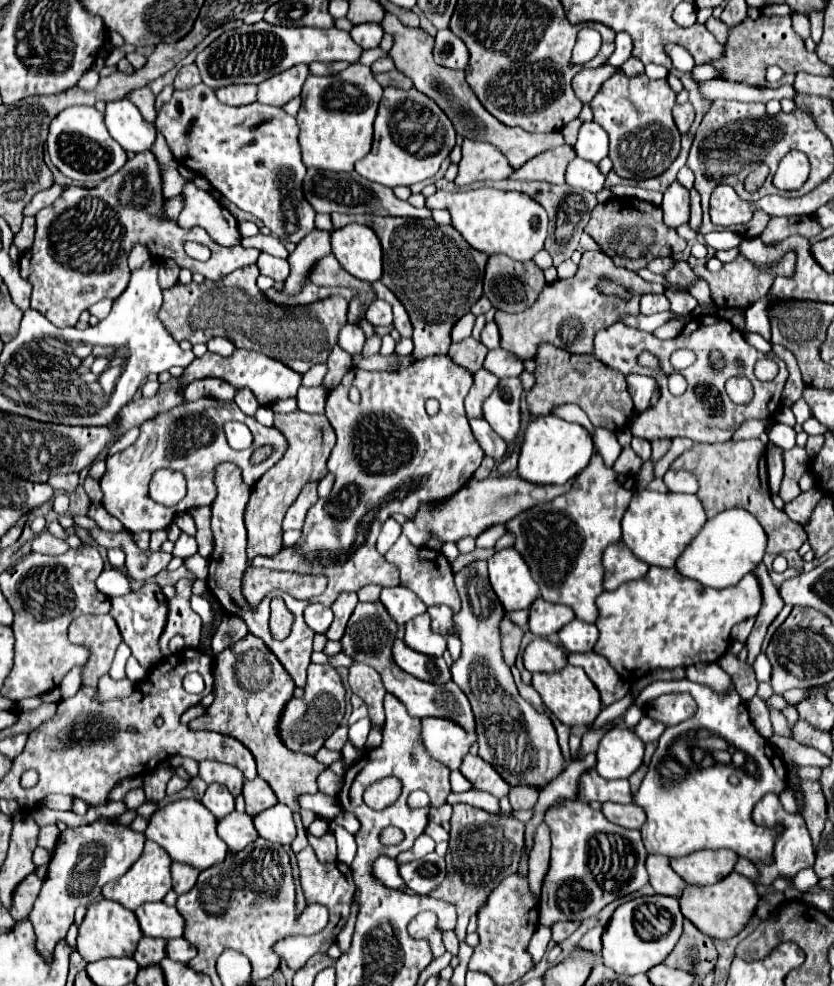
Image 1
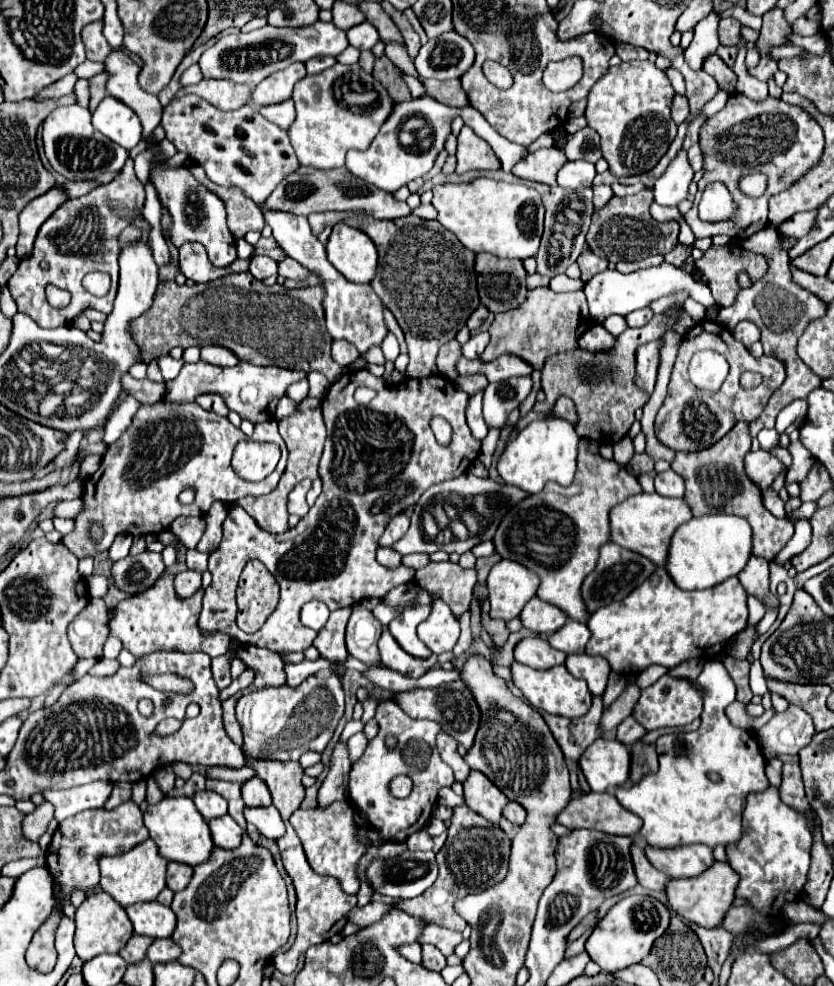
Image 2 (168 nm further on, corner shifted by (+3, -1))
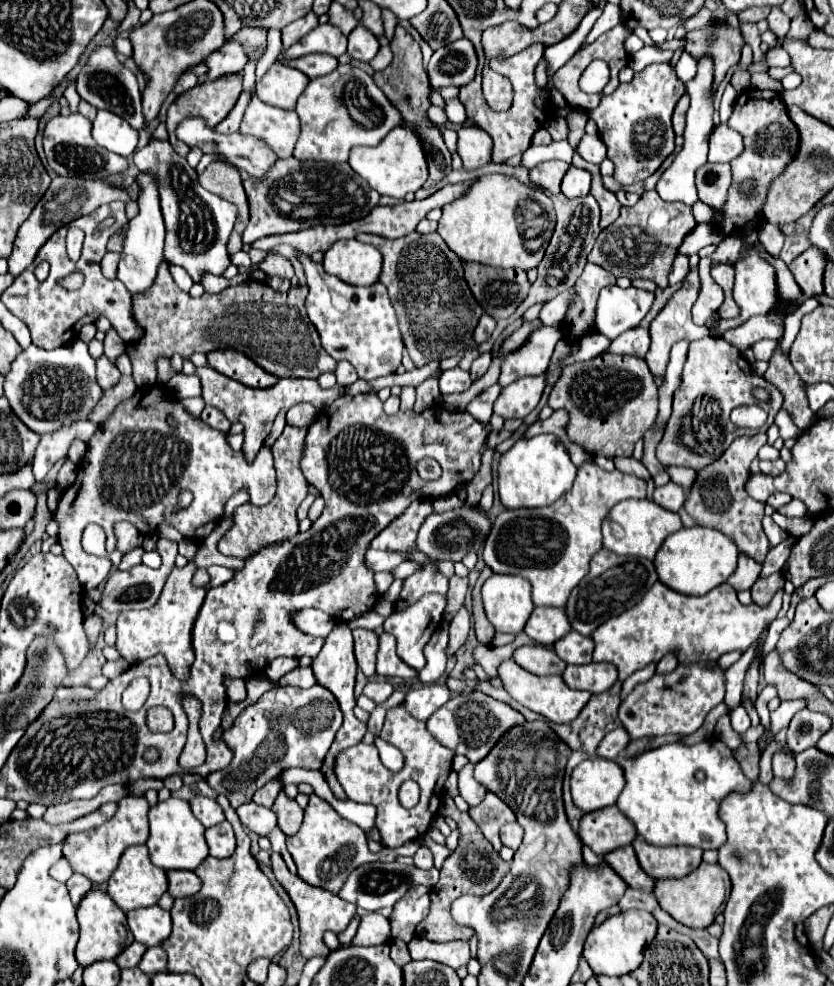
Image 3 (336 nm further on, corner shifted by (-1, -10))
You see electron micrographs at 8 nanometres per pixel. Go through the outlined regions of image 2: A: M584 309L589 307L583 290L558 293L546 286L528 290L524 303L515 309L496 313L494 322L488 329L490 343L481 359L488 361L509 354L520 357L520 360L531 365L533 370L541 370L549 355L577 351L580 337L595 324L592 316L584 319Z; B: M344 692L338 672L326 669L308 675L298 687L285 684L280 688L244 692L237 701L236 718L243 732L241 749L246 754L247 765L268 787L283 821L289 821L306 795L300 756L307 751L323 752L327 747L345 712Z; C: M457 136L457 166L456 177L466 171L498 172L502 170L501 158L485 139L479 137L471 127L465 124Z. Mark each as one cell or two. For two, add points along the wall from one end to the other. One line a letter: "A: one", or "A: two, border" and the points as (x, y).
A: one
B: two, border (246, 756), (272, 759), (298, 761)
C: one

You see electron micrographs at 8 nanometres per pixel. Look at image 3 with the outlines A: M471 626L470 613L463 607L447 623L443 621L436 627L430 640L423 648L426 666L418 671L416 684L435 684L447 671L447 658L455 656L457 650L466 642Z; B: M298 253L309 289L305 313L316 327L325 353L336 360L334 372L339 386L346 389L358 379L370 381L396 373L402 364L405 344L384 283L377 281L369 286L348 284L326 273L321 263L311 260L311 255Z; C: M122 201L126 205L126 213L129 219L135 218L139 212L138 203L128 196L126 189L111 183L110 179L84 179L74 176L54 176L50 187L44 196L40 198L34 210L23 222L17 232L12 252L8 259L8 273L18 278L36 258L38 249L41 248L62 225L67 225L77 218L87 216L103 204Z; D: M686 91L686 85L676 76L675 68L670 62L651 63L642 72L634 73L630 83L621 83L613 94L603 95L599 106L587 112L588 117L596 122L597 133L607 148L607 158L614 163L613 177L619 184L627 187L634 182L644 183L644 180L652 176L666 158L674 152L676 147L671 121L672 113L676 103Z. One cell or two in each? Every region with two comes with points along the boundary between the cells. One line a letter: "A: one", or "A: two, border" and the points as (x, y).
A: two, border (449, 623), (447, 644), (444, 647), (444, 654), (447, 657)
B: two, border (337, 363), (340, 360), (346, 360), (355, 369), (356, 375), (359, 378)
C: one
D: one

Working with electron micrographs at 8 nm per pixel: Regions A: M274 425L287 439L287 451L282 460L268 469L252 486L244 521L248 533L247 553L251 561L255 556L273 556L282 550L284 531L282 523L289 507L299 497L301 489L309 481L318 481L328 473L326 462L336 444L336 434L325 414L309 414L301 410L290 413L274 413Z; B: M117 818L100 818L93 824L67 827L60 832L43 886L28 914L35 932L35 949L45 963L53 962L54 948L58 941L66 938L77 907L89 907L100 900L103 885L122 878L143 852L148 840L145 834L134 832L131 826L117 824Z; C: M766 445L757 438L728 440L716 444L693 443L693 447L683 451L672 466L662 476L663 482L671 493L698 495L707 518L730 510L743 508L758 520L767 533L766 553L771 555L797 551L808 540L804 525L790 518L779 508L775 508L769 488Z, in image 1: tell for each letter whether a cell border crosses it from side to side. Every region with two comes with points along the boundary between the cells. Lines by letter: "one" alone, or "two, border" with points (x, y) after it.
A: one
B: one
C: two, border (670, 469), (676, 468), (688, 471), (697, 482), (697, 494)

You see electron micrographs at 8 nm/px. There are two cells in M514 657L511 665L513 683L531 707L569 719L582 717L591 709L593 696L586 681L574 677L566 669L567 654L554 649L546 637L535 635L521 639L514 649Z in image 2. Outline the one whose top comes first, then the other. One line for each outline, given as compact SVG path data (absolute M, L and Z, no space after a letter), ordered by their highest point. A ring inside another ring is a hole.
M535 635L525 637L516 644L514 657L521 665L547 670L565 664L567 654L554 649L546 637Z
M514 661L511 665L511 671L515 687L524 694L523 698L527 700L527 703L539 711L543 710L551 715L576 719L584 716L591 709L593 696L586 681L574 677L566 669L565 664L547 670L539 670Z

